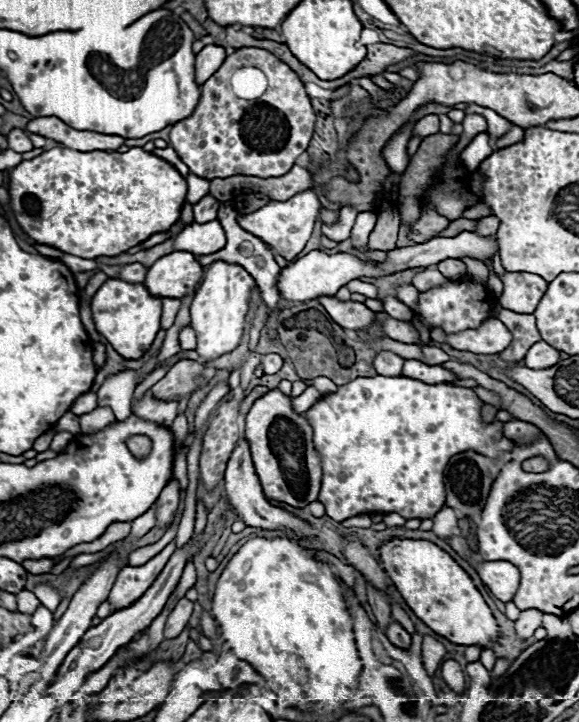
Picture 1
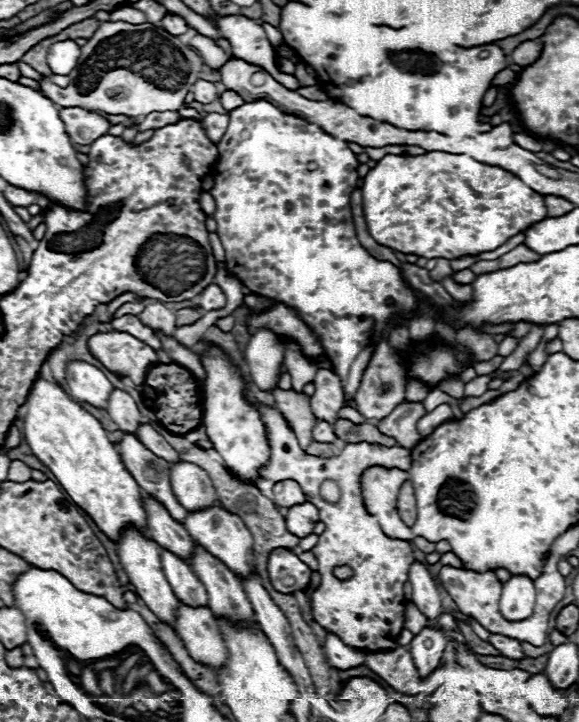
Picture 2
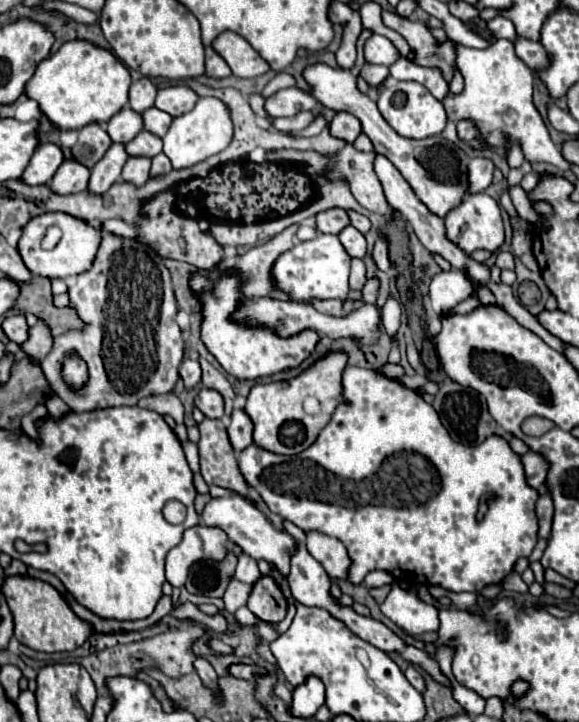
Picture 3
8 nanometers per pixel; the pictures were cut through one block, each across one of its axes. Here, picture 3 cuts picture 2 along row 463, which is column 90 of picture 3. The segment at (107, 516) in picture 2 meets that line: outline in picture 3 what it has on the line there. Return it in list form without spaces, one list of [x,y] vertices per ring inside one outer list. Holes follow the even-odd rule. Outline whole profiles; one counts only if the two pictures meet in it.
[[[70,40],[60,50],[44,58],[30,82],[28,98],[40,104],[40,110],[62,130],[82,128],[90,122],[108,122],[120,108],[128,104],[128,88],[132,76],[128,68],[106,48],[98,48],[88,40]]]

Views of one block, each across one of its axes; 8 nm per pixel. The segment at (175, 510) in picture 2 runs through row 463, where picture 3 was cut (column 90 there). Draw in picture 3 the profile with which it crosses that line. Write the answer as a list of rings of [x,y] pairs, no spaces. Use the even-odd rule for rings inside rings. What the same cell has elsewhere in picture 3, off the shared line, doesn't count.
[[[92,122],[80,130],[78,142],[72,148],[72,156],[78,162],[92,168],[104,156],[104,152],[110,148],[110,144],[112,142],[110,142],[110,136],[106,134],[106,128],[98,122]]]

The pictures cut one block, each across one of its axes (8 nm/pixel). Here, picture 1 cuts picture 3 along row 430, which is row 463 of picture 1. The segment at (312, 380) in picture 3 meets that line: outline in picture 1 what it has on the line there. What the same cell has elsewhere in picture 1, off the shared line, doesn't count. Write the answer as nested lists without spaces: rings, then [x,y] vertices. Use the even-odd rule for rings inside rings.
[[[276,388],[258,398],[246,416],[244,436],[250,442],[254,468],[268,498],[286,502],[294,508],[304,508],[310,502],[318,500],[322,466],[320,456],[312,444],[312,426],[302,414],[296,414],[292,410],[288,396],[284,396]]]

